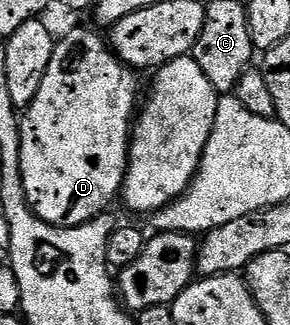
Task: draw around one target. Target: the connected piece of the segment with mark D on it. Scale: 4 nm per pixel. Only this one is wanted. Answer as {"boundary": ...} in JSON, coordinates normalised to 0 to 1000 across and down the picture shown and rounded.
{"boundary":[[[255,86],[190,132],[152,252],[138,252],[124,302],[110,302],[69,369],[76,578],[107,652],[155,689],[259,702],[355,662],[376,643],[366,637],[410,612],[448,511],[455,385],[483,320],[476,246],[462,234],[472,234],[466,212],[397,172],[355,102],[348,111],[310,86]]]}

